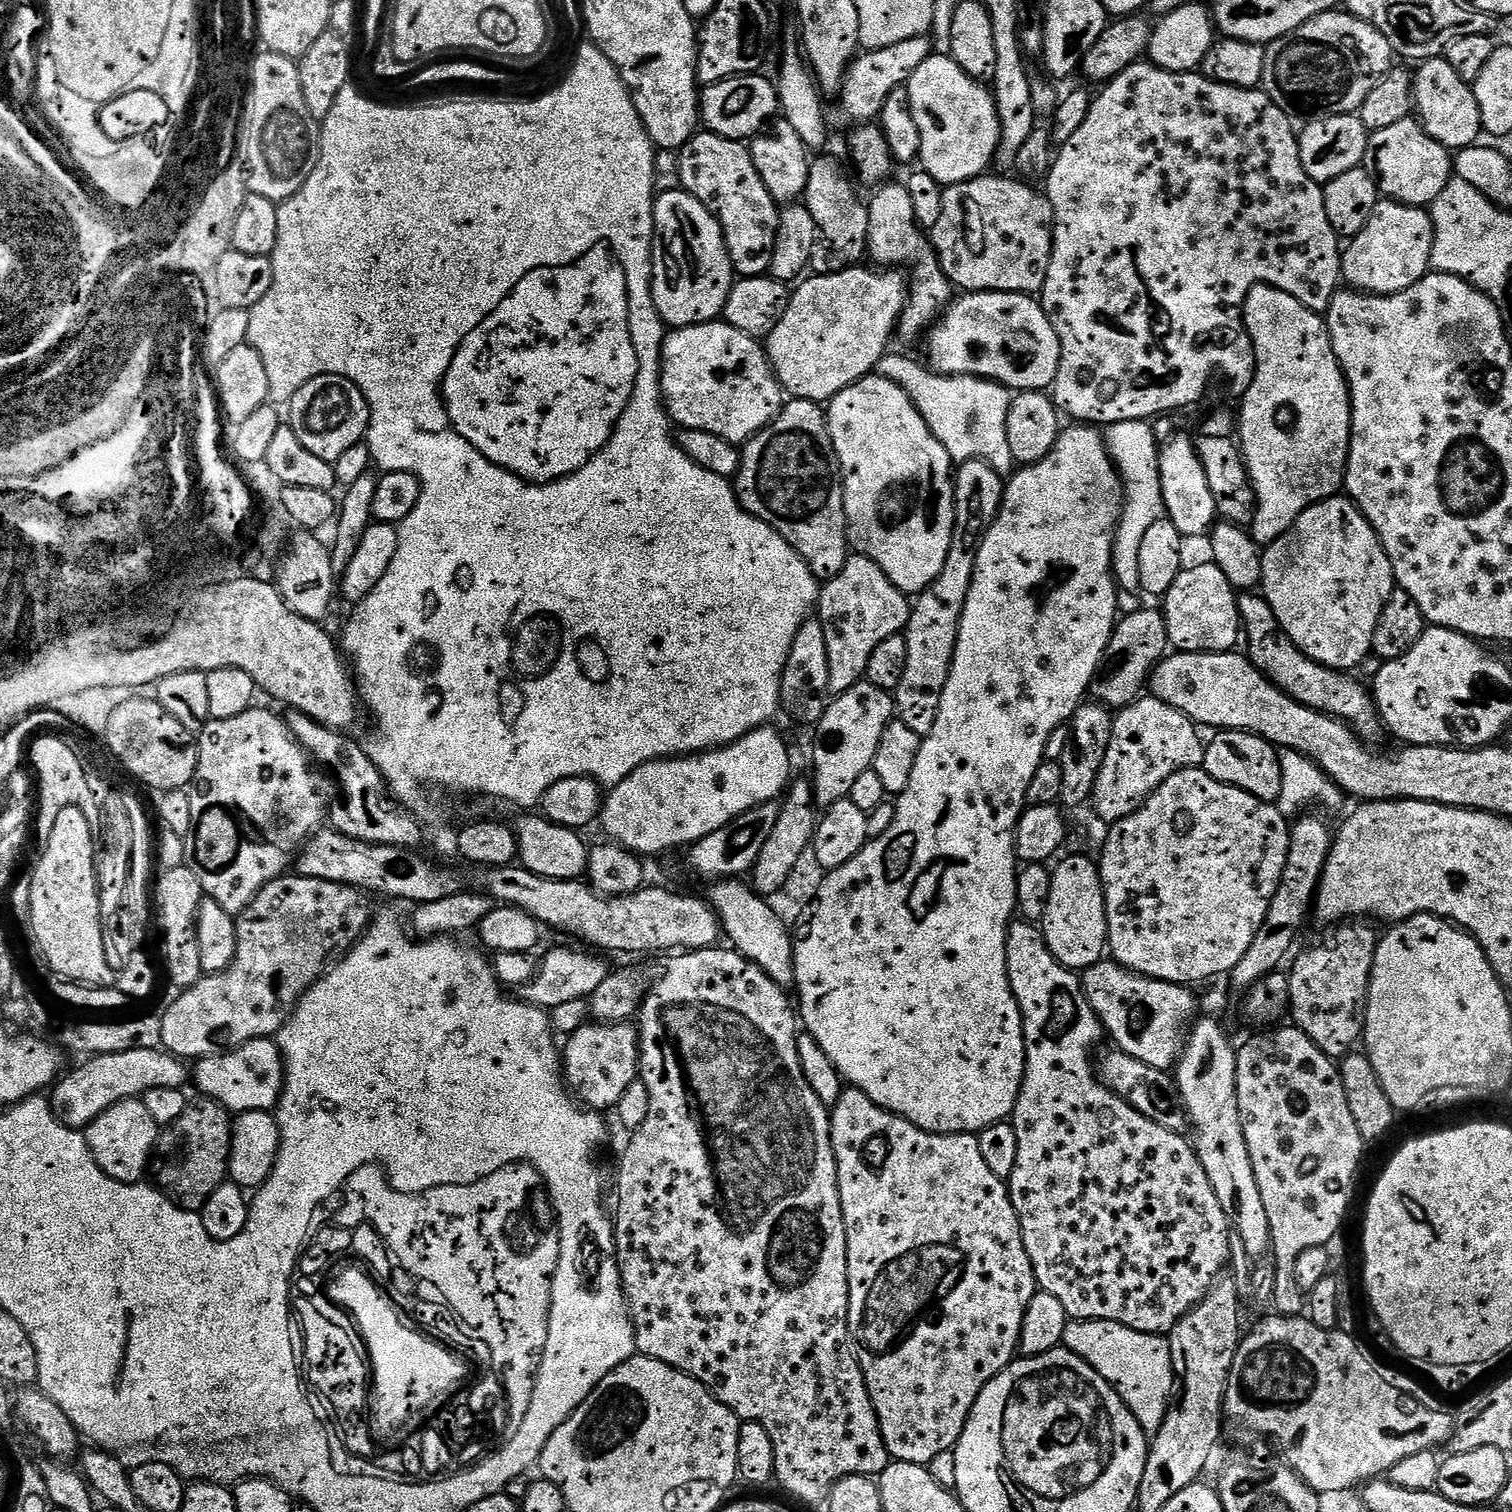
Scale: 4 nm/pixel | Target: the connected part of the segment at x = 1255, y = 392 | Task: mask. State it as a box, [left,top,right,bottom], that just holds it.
[1238,284,1352,546]

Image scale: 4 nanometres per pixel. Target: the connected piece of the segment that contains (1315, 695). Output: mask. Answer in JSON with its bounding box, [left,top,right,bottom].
[1239,590,1382,742]

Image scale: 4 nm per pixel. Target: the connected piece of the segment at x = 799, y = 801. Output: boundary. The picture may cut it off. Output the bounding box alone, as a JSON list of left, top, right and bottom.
[750,779,818,898]

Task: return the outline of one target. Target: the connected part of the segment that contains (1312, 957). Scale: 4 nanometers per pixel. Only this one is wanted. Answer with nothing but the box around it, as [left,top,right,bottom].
[1288,918,1378,1058]

